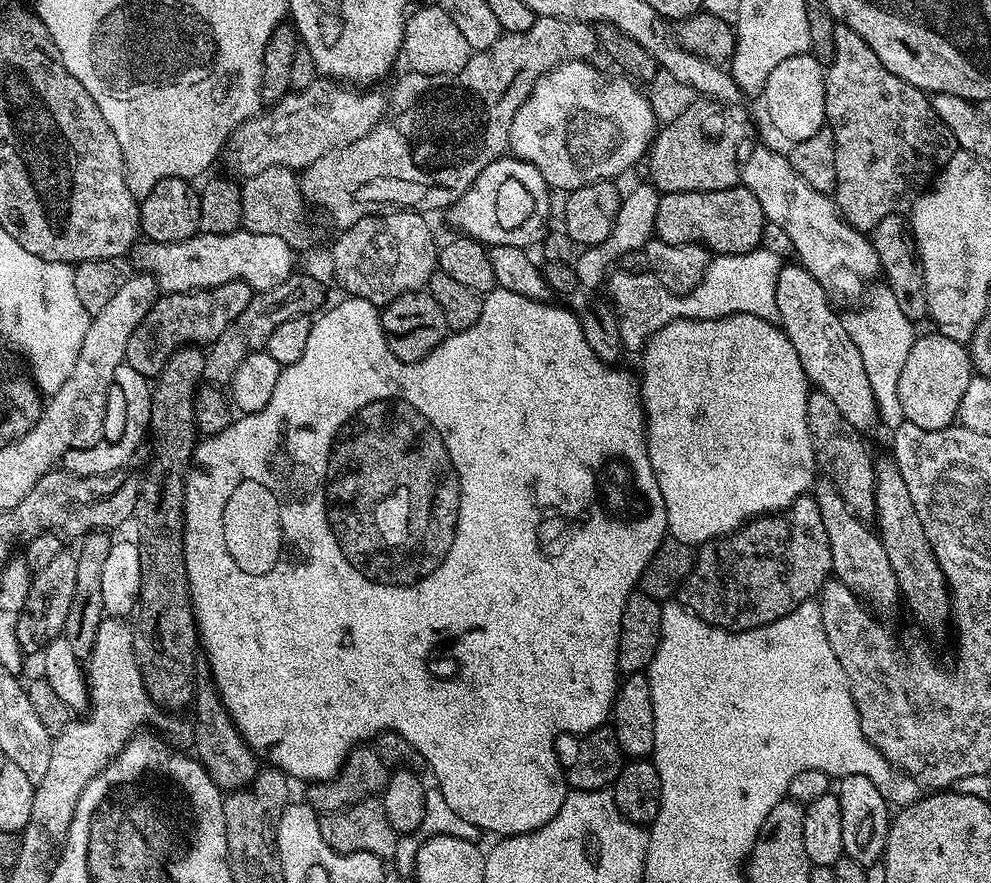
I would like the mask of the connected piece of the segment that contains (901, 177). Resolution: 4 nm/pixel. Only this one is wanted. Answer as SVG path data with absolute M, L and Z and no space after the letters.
M837 23L834 30L834 62L827 65L824 77L824 118L834 134L836 148L836 206L848 223L865 234L886 217L909 213L936 173L958 151L954 134L934 114L925 92L890 74L864 39L842 23Z

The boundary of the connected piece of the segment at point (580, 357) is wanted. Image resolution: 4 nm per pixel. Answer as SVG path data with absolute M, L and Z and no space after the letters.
M497 286L497 287L495 287L495 288L493 288L493 289L492 289L492 291L491 291L491 293L490 293L490 294L488 294L488 295L485 295L485 296L484 296L484 297L483 297L483 302L484 302L484 312L483 312L483 313L482 313L482 314L478 314L478 322L474 322L474 326L470 326L470 327L469 327L469 328L467 328L467 329L466 329L466 330L462 330L462 331L461 331L461 332L452 332L452 333L451 333L451 334L449 334L449 335L447 335L447 336L445 336L445 337L444 337L444 340L443 340L443 342L441 342L441 344L439 344L439 345L438 345L438 347L436 347L436 349L434 349L434 350L433 350L433 352L431 352L431 353L430 353L430 354L429 354L429 355L428 355L428 356L427 356L427 357L426 357L426 358L422 358L422 359L421 359L421 360L419 360L419 361L418 361L418 362L414 362L414 363L413 363L413 364L407 364L407 363L406 363L406 362L402 362L402 361L401 361L401 360L400 360L400 359L399 359L399 358L397 358L397 356L396 356L396 355L395 355L395 354L393 354L393 353L392 353L392 352L391 352L391 350L390 350L390 349L388 349L388 343L387 343L387 342L386 342L386 338L385 338L385 337L384 337L384 331L383 331L383 330L382 330L382 322L381 322L381 321L380 321L380 313L381 313L381 309L380 309L380 308L379 308L379 307L377 307L377 305L375 305L375 304L372 304L372 303L371 303L371 302L369 302L369 300L358 300L358 299L355 299L355 298L344 298L344 301L342 301L342 302L341 302L341 304L336 304L336 305L334 305L334 306L333 306L333 308L332 308L332 309L330 309L330 308L331 308L331 307L329 307L329 308L328 308L328 309L327 309L327 310L324 310L324 311L321 311L321 312L320 312L320 313L319 313L319 315L317 315L317 316L316 316L316 317L315 317L315 319L313 319L313 321L312 321L312 329L311 329L311 330L310 330L310 339L309 339L309 340L307 340L307 342L306 342L306 350L305 350L305 351L304 351L304 352L303 352L303 353L302 353L302 358L298 358L298 362L294 362L294 363L293 363L293 364L285 364L285 365L283 365L283 367L281 367L281 369L280 369L280 377L279 377L279 378L278 378L278 382L277 382L277 386L275 386L275 387L274 387L274 392L273 392L273 393L272 393L272 394L271 394L271 395L270 395L270 400L269 400L269 401L268 401L268 403L266 403L266 406L263 406L263 407L262 407L262 409L261 409L261 410L260 410L260 412L254 412L254 413L250 413L250 414L244 414L244 415L241 415L241 416L240 416L240 417L239 417L239 418L240 418L240 419L241 419L241 420L238 420L238 418L236 418L236 419L233 419L233 420L232 420L232 421L231 421L231 424L229 424L229 425L228 425L228 426L226 426L226 428L225 428L225 429L224 429L224 430L222 430L222 431L221 431L221 432L220 432L220 433L214 433L214 434L212 434L212 435L205 435L205 436L204 436L204 437L203 437L203 439L201 439L201 440L200 440L200 441L199 441L199 443L197 443L197 446L196 446L196 454L195 454L195 457L194 457L194 466L193 466L193 467L191 467L191 468L189 468L189 469L188 469L188 477L187 477L187 478L186 478L186 486L185 486L185 487L184 487L184 565L185 565L185 566L186 566L186 574L187 574L187 575L188 575L188 595L189 595L189 596L191 596L191 597L192 597L192 612L193 612L193 614L195 614L195 616L196 616L196 631L197 631L197 633L198 633L198 644L199 644L199 647L200 647L200 648L201 648L201 649L202 649L202 656L203 656L203 659L204 659L204 660L205 660L205 661L206 661L206 663L207 663L207 665L208 665L208 671L209 671L209 673L210 673L210 675L211 675L211 677L212 677L212 680L213 680L213 681L214 681L214 682L215 682L215 684L216 684L216 689L217 689L217 690L218 690L218 694L219 694L219 695L220 695L220 697L221 697L221 698L222 698L222 702L223 702L223 703L224 703L224 705L225 705L225 706L226 706L226 710L227 710L227 711L228 711L228 713L229 713L229 714L230 714L230 718L231 718L231 719L232 719L232 720L233 720L233 722L234 722L234 723L236 723L236 729L238 729L238 731L239 731L239 732L240 732L240 737L241 737L241 738L243 738L243 740L245 740L245 742L246 742L246 743L248 743L248 746L249 746L249 748L251 748L251 749L252 749L252 751L253 751L253 752L255 752L255 753L256 753L256 755L257 755L257 757L259 757L259 759L260 759L260 760L261 760L261 761L264 761L264 762L267 762L267 763L268 763L268 764L269 764L269 765L271 765L271 767L273 767L273 768L276 768L276 769L277 769L277 770L278 770L278 771L280 771L280 772L282 772L282 773L284 773L284 775L285 775L285 776L287 776L287 777L289 777L289 778L291 778L291 779L292 779L292 780L293 780L293 781L296 781L296 780L304 780L304 781L303 781L303 782L315 782L315 781L318 781L318 780L328 780L328 779L329 779L329 778L330 778L330 777L331 777L331 776L336 776L336 775L338 775L338 774L339 774L339 772L340 772L340 767L341 767L341 766L342 766L342 765L344 765L344 759L346 759L346 757L348 757L348 756L349 756L349 754L350 754L350 753L351 753L351 752L352 752L352 749L353 749L353 747L354 747L354 746L360 746L360 745L363 745L363 744L364 744L364 743L365 743L365 742L368 742L368 741L371 741L371 740L372 740L372 739L373 739L373 738L375 738L375 737L376 737L376 735L378 735L378 734L379 734L379 732L397 732L397 733L398 733L398 734L402 734L402 738L406 738L406 742L410 742L410 746L414 746L414 750L418 750L418 754L422 754L422 758L423 758L423 759L424 759L424 763L425 763L425 765L426 765L426 768L427 768L427 771L429 771L429 770L430 770L430 771L432 771L432 772L433 772L433 774L434 774L434 775L436 775L436 780L434 780L434 784L435 784L435 787L437 787L437 788L439 788L439 789L440 789L440 791L441 791L441 792L442 792L442 794L443 794L443 795L444 795L444 796L445 796L445 798L447 798L447 800L448 800L448 802L449 802L449 804L450 804L450 807L451 807L451 809L453 809L453 810L454 810L454 811L455 811L455 813L457 813L457 814L458 814L458 815L459 815L459 817L461 817L461 818L464 818L464 819L465 819L465 820L466 820L466 821L468 821L468 822L472 822L472 823L473 823L473 824L474 824L474 826L476 826L476 827L478 827L478 828L480 828L480 831L481 831L481 833L484 833L484 834L488 834L488 832L497 832L497 833L496 833L496 834L495 834L495 835L496 835L496 836L497 836L497 837L500 837L500 838L503 838L503 837L505 837L505 836L521 836L521 835L522 835L522 834L526 834L526 833L527 833L527 832L533 832L533 831L534 831L534 830L538 830L538 829L539 829L539 828L541 828L541 827L542 827L542 826L546 826L546 822L550 822L550 821L551 821L551 820L552 820L552 819L554 819L554 818L555 818L555 816L556 816L556 815L557 815L557 814L558 814L558 810L562 810L562 802L563 802L563 801L564 801L564 799L565 799L565 798L566 798L566 797L567 797L567 796L568 796L568 794L569 794L569 791L570 791L570 789L569 789L569 786L568 786L568 781L567 781L567 779L566 779L566 772L565 772L565 769L564 769L564 768L563 768L563 767L562 767L562 764L561 764L561 768L560 768L560 760L559 760L559 758L558 758L558 757L556 757L556 748L555 748L555 744L556 744L556 739L558 739L558 738L559 738L559 736L560 736L560 735L562 735L562 734L563 734L563 732L569 732L569 734L570 734L570 735L572 735L572 736L576 736L576 737L575 737L575 738L580 738L580 737L583 737L583 736L584 736L584 735L585 735L585 734L587 734L587 733L589 733L589 732L592 732L592 731L593 731L593 730L594 730L594 729L595 729L595 728L602 728L602 727L605 727L605 724L606 724L606 721L607 721L607 720L608 720L608 719L609 719L609 717L611 717L611 715L612 715L612 703L614 703L614 701L616 701L616 690L617 690L617 687L618 687L618 669L617 669L617 667L616 667L616 651L617 651L617 650L618 650L618 638L619 638L619 637L620 637L620 627L621 627L621 626L622 626L622 614L623 614L623 613L624 613L624 611L625 611L625 610L626 610L626 598L630 598L630 594L631 594L631 593L632 593L632 592L634 592L634 591L637 591L637 588L638 588L638 585L639 585L639 582L640 582L640 576L641 576L641 574L643 574L643 573L644 573L644 572L645 572L645 570L646 570L646 569L648 569L648 566L649 566L649 564L651 564L651 563L652 563L652 559L653 559L653 558L654 558L654 554L655 554L655 553L656 553L656 552L657 552L657 551L658 551L658 549L660 549L660 545L661 545L661 544L663 544L663 543L664 543L664 541L665 541L665 539L666 539L666 537L667 537L667 536L668 536L668 535L669 535L669 530L668 530L668 519L667 519L667 518L666 518L666 502L665 502L665 501L664 501L664 499L663 499L663 498L662 498L662 490L660 490L660 489L659 489L659 488L658 488L658 478L654 478L654 466L652 466L652 465L651 465L651 464L650 464L650 454L649 454L649 453L648 453L648 438L647 438L647 435L646 435L646 425L645 425L645 422L644 422L644 402L643 402L643 399L642 399L642 397L641 397L641 395L640 395L640 381L639 381L639 379L637 379L637 377L636 377L636 376L635 376L635 375L633 375L633 373L632 373L632 376L631 376L631 374L630 374L630 373L628 373L628 372L623 372L623 370L622 370L622 369L620 369L620 366L613 366L613 365L611 365L611 364L603 364L603 363L602 363L602 361L601 361L601 360L599 360L599 358L597 358L597 356L596 356L596 355L595 355L595 354L594 354L594 350L590 350L590 346L589 346L589 345L588 345L588 344L587 344L587 342L586 342L586 338L585 338L585 337L584 337L584 335L583 335L583 334L582 334L582 326L581 326L581 325L580 325L580 316L579 316L579 315L577 315L577 313L575 313L575 314L574 314L574 313L572 313L572 312L571 312L571 310L570 310L570 309L568 309L568 308L559 308L559 306L558 306L558 305L556 305L556 304L552 304L552 303L553 303L553 302L545 302L545 301L542 301L542 300L531 300L531 299L530 299L530 298L522 298L522 297L521 297L521 296L514 296L514 295L511 295L511 294L508 294L508 293L507 293L507 292L506 292L506 291L505 291L505 289L504 289L504 288L501 288L501 287L499 287L499 286Z

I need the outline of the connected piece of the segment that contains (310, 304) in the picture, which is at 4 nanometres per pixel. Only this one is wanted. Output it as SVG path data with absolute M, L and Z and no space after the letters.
M293 275L284 283L274 286L265 292L258 292L252 295L246 310L218 334L218 338L207 345L204 353L204 374L203 379L216 386L224 386L231 381L238 366L248 355L264 349L270 338L270 333L278 327L281 322L295 316L306 316L316 314L325 307L324 288L312 276L300 277Z

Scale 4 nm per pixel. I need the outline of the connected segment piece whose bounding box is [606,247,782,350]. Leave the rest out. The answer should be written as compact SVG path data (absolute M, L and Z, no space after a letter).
M758 247L746 254L717 255L709 263L702 282L684 296L666 290L666 286L662 286L647 275L624 277L622 273L616 271L611 273L606 289L608 288L607 295L610 297L611 305L615 308L616 315L620 317L625 349L640 350L651 341L655 332L662 330L662 326L675 325L676 320L680 319L691 322L713 320L734 314L754 314L763 320L779 321L776 283L781 267L781 256L764 247Z

